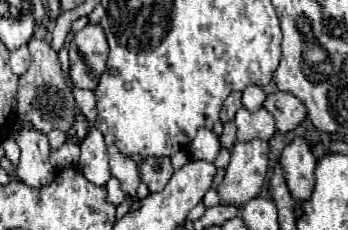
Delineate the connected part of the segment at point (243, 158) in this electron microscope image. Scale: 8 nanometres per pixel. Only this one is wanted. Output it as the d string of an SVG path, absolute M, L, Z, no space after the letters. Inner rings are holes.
M248 141L234 143L230 165L224 181L218 187L220 205L234 205L242 209L250 199L258 197L268 173L268 143Z

